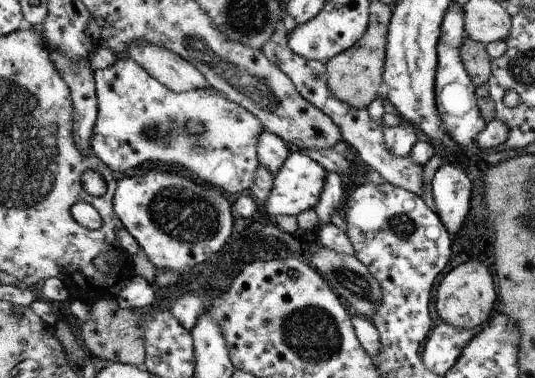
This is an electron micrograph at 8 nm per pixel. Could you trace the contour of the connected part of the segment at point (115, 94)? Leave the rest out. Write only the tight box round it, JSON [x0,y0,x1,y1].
[90,56,264,195]

